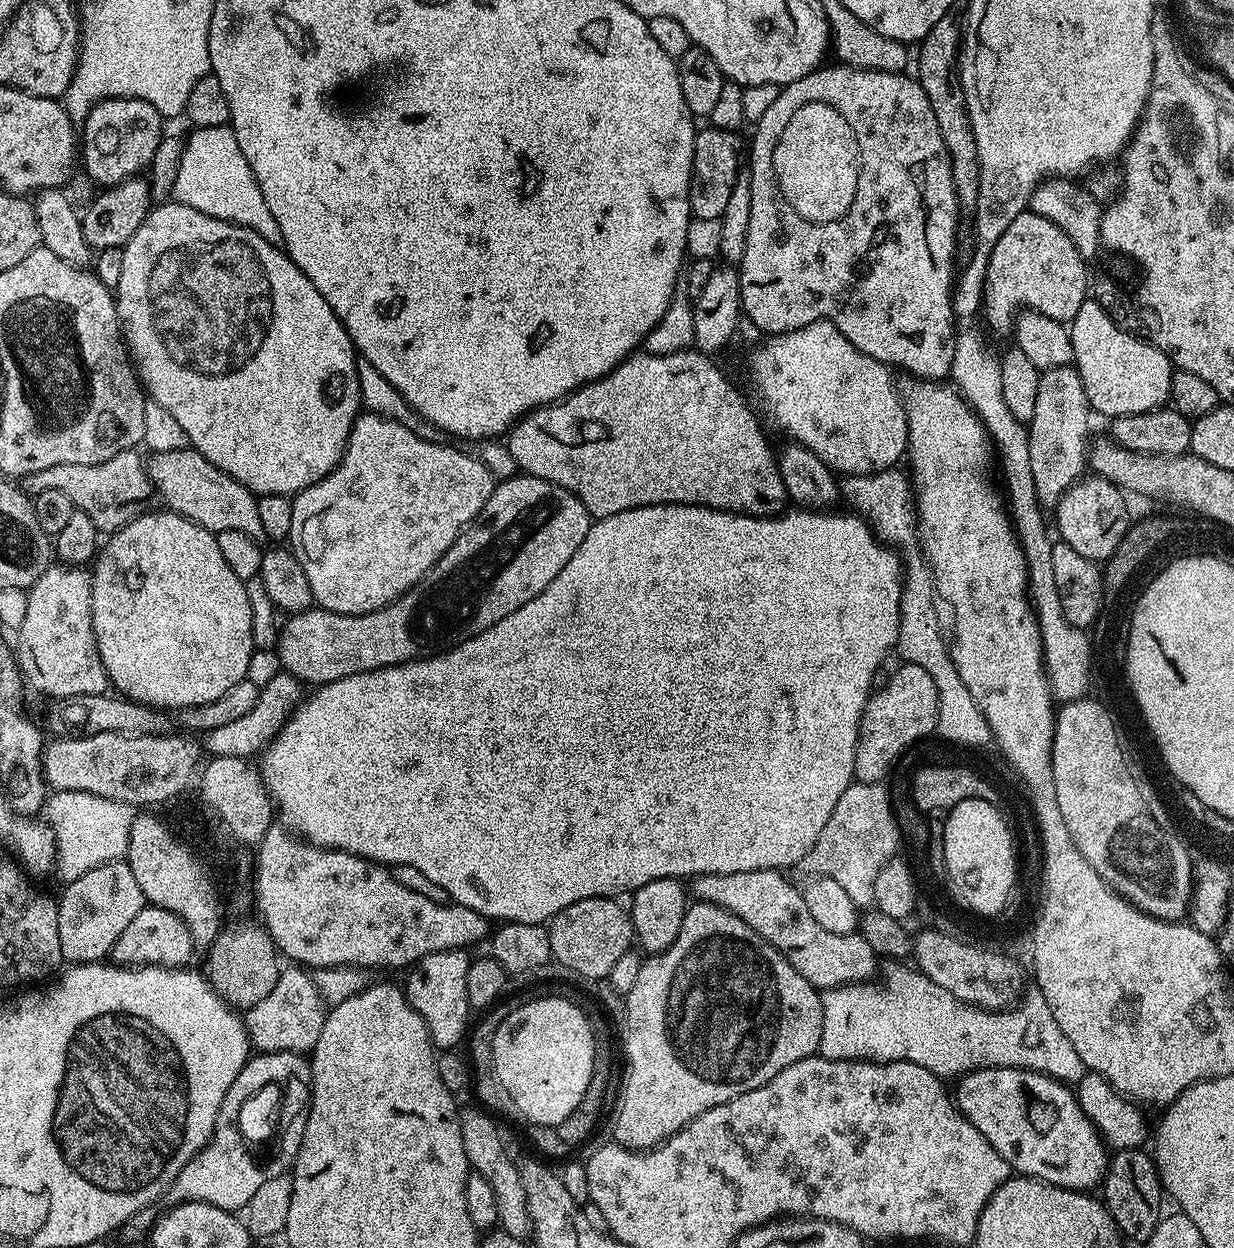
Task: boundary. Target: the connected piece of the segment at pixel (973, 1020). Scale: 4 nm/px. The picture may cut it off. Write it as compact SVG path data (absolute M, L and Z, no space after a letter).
M900 962L893 963L891 966L893 968L885 970L884 981L881 984L876 984L877 982L844 984L840 988L827 989L821 995L822 1038L820 1039L819 1055L826 1057L827 1060L871 1060L873 1062L909 1060L941 1078L947 1078L947 1076L956 1078L978 1068L1027 1068L1030 1072L1041 1072L1043 1076L1053 1076L1063 1084L1075 1086L1084 1076L1086 1069L1082 1058L1078 1058L1078 1050L1074 1050L1074 1046L1070 1046L1070 1038L1066 1038L1066 1034L1062 1034L1062 1029L1058 1027L1058 1022L1054 1022L1054 1014L1050 1014L1050 1006L1046 1006L1046 998L1041 994L1039 988L1029 987L1011 1010L985 1010L975 1008L972 1004L963 1004L961 1000L954 998L954 994L950 994L946 990L942 990L942 986L930 982L930 978L926 978L919 970L913 970L911 967L909 967L910 969L903 968L905 965Z

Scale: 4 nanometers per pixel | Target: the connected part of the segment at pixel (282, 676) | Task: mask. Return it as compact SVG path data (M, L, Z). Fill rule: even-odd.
M277 671L277 676L272 676L268 681L263 681L258 702L254 702L251 711L232 722L205 731L202 738L202 748L209 757L221 756L222 758L242 758L247 760L263 753L271 744L273 738L282 730L282 726L292 716L292 711L305 699L305 685L289 672Z

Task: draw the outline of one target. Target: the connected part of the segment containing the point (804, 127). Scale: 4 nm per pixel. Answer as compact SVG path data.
M807 103L786 124L772 155L779 193L803 220L830 224L847 214L857 194L860 151L846 118L826 103Z

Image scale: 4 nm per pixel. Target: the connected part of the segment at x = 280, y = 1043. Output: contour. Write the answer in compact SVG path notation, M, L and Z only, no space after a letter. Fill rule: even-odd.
M288 967L281 971L274 990L270 990L270 994L266 994L266 998L262 998L262 1002L258 1002L253 1008L249 1008L243 1013L244 1029L248 1031L251 1047L257 1053L308 1054L318 1042L318 1034L322 1034L326 1001L321 996L315 979L303 967Z

